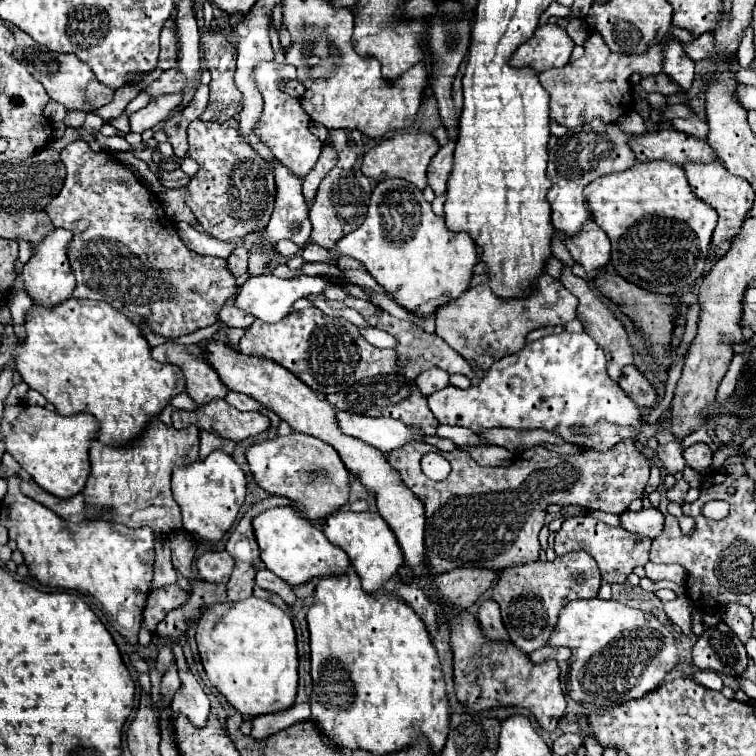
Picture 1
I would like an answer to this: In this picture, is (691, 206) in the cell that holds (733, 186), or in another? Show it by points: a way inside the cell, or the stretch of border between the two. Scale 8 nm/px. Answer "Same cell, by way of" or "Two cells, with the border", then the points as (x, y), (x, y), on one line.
Two cells, with the border (682, 166), (694, 194), (700, 200), (704, 200), (706, 204), (710, 204), (718, 213), (717, 224), (711, 239), (712, 247)

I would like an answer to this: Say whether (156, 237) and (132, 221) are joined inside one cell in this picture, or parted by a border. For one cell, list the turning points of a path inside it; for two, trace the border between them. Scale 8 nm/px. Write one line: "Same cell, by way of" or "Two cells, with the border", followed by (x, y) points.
Same cell, by way of (146, 223)

